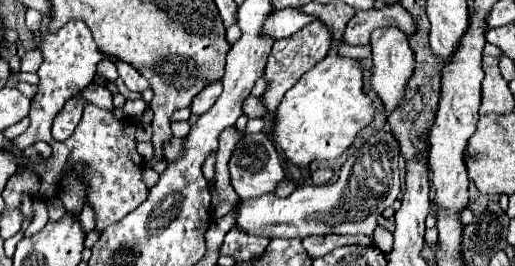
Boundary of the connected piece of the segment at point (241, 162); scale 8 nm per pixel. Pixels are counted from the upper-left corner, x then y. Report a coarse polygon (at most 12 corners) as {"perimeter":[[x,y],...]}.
{"perimeter":[[266,131],[244,135],[228,167],[240,199],[286,177]]}

